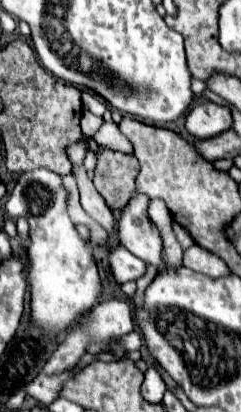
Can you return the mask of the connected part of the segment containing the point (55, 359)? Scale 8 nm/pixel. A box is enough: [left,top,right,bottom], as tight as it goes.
[43,300,135,374]

